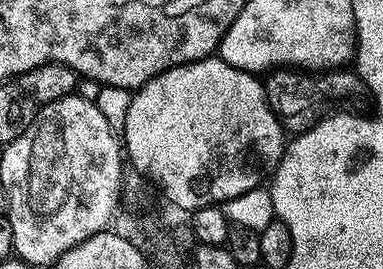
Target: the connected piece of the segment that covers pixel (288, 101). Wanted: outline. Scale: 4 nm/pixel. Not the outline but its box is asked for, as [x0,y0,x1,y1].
[263,67,363,134]

